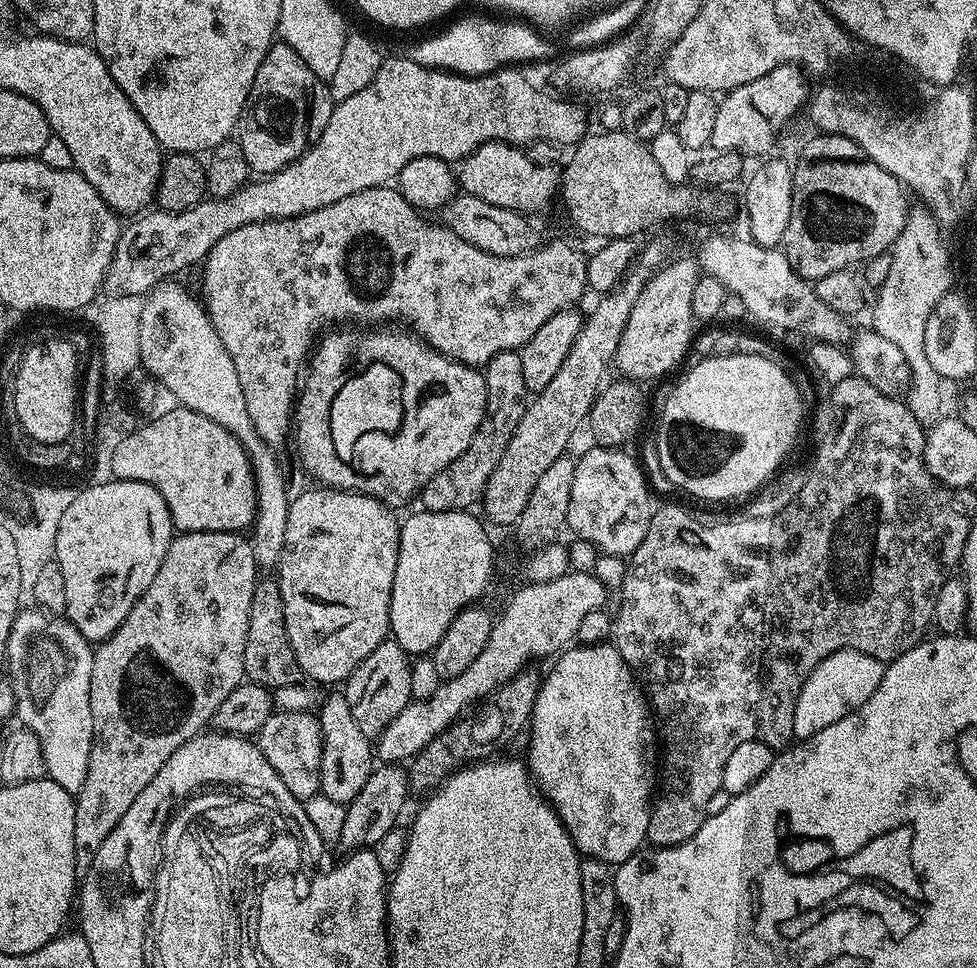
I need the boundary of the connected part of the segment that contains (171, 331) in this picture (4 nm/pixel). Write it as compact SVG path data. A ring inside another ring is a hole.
M176 282L156 285L147 293L144 301L140 330L140 363L143 371L148 371L145 373L151 379L165 384L183 407L194 410L218 422L218 426L230 430L230 434L234 434L234 438L240 440L240 445L246 450L248 456L256 452L256 448L264 452L268 444L258 434L254 426L254 418L250 418L250 410L246 410L246 394L242 394L242 382L238 382L238 370L234 370L234 358L230 358L226 346L222 346L222 338L218 338L218 330L212 325L207 307L200 300L196 301L182 285L172 283Z

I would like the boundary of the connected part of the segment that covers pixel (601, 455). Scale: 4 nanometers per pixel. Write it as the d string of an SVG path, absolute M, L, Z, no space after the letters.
M592 446L584 457L575 461L574 482L570 491L570 504L567 527L572 527L572 536L590 542L599 548L601 553L609 552L612 556L631 557L633 550L646 538L650 518L654 511L652 496L648 493L648 480L642 469L636 465L632 456L619 448L602 448Z

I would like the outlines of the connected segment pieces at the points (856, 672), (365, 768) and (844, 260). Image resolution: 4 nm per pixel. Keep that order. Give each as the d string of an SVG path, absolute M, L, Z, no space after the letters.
M844 648L828 655L814 668L803 683L799 691L798 702L794 708L793 737L797 741L813 737L818 730L833 725L846 714L852 713L862 706L874 690L881 684L884 677L885 663L872 655L863 654L862 651L854 651Z
M336 690L333 696L325 695L321 699L318 715L320 717L320 729L322 730L322 770L320 771L320 790L326 798L334 798L334 802L347 804L358 794L362 794L362 786L370 778L374 770L374 744L369 736L362 732L361 727L355 722L350 712L349 703L346 702L343 691Z
M816 134L816 137L805 146L800 152L800 161L795 161L792 169L792 177L794 178L794 206L790 210L790 226L786 226L786 234L782 241L782 251L788 257L790 266L794 266L794 270L799 276L804 277L809 282L815 282L826 278L826 274L834 274L843 268L851 269L852 264L859 262L867 262L872 260L876 255L887 253L895 244L896 239L902 234L902 230L908 221L910 211L910 203L904 195L906 189L899 180L895 180L886 170L882 170L882 166L878 166L872 160L867 159L863 150L860 149L854 141L848 137L839 135Z

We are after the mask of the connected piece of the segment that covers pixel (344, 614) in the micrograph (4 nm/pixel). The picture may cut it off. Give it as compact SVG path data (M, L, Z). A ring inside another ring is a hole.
M327 486L315 487L301 496L291 497L278 579L286 634L301 673L320 686L339 685L383 640L389 639L390 598L394 590L394 570L398 566L401 521L396 520L392 513L395 511L389 505L373 496Z

